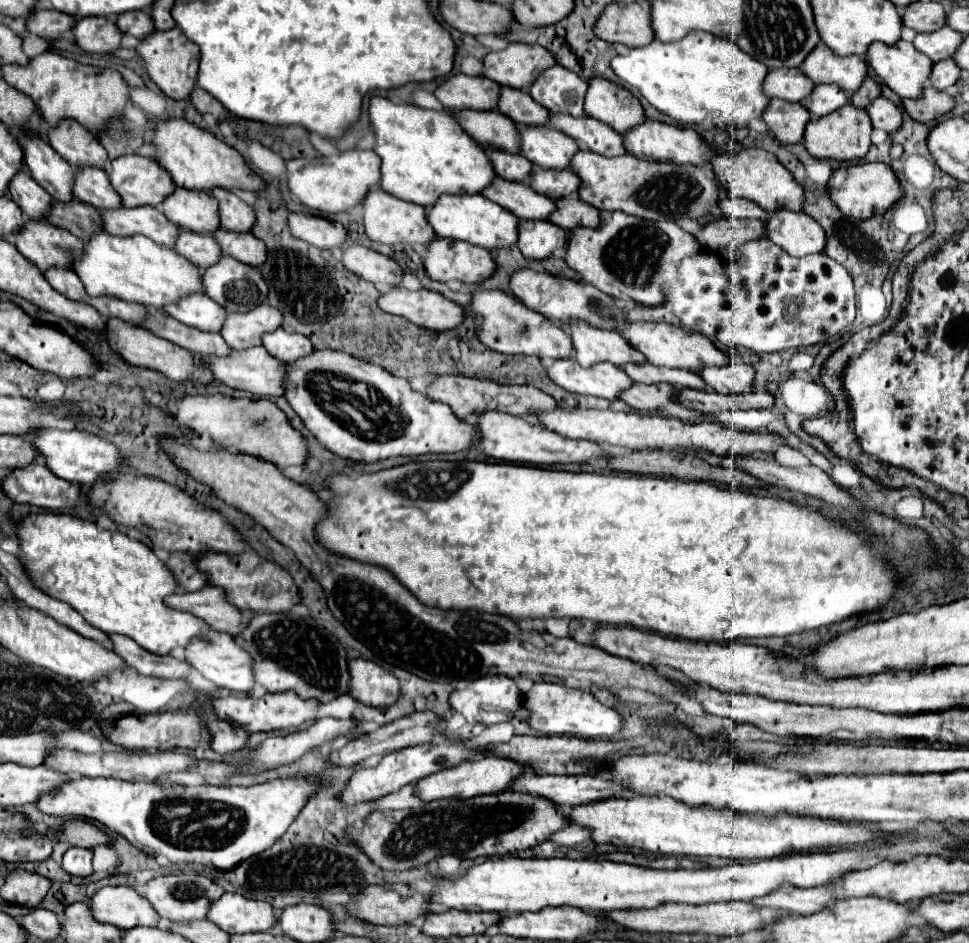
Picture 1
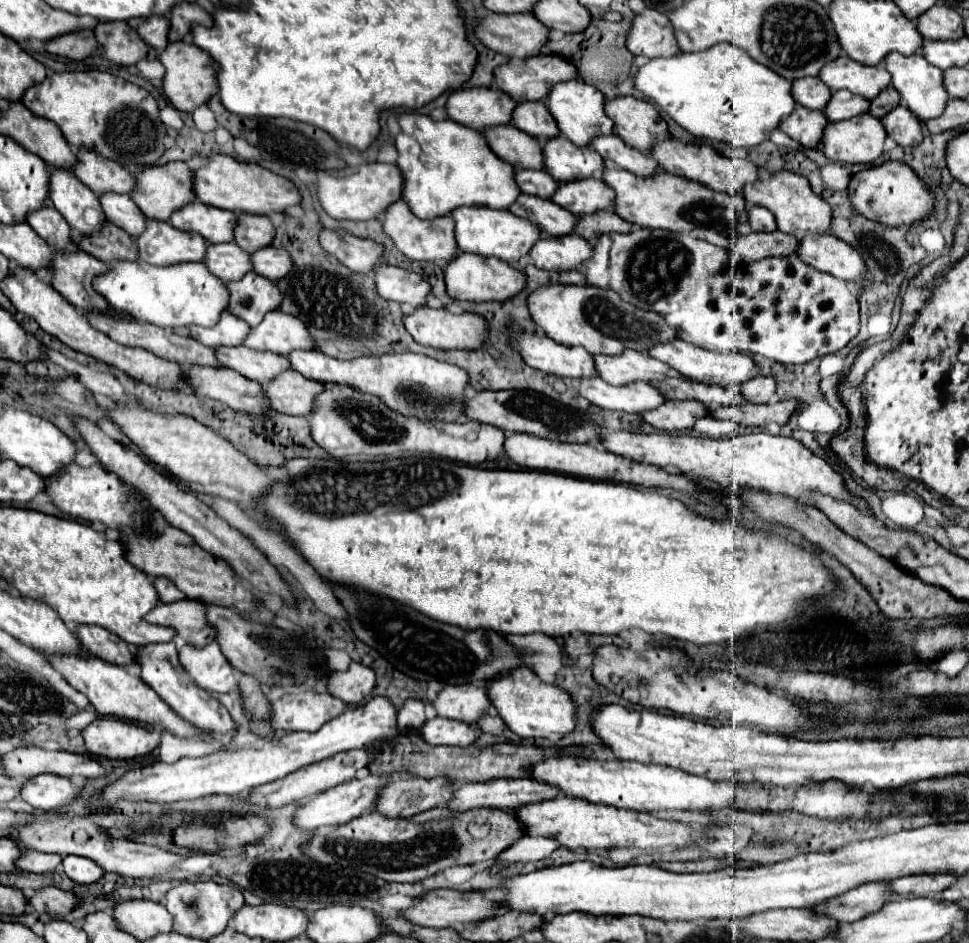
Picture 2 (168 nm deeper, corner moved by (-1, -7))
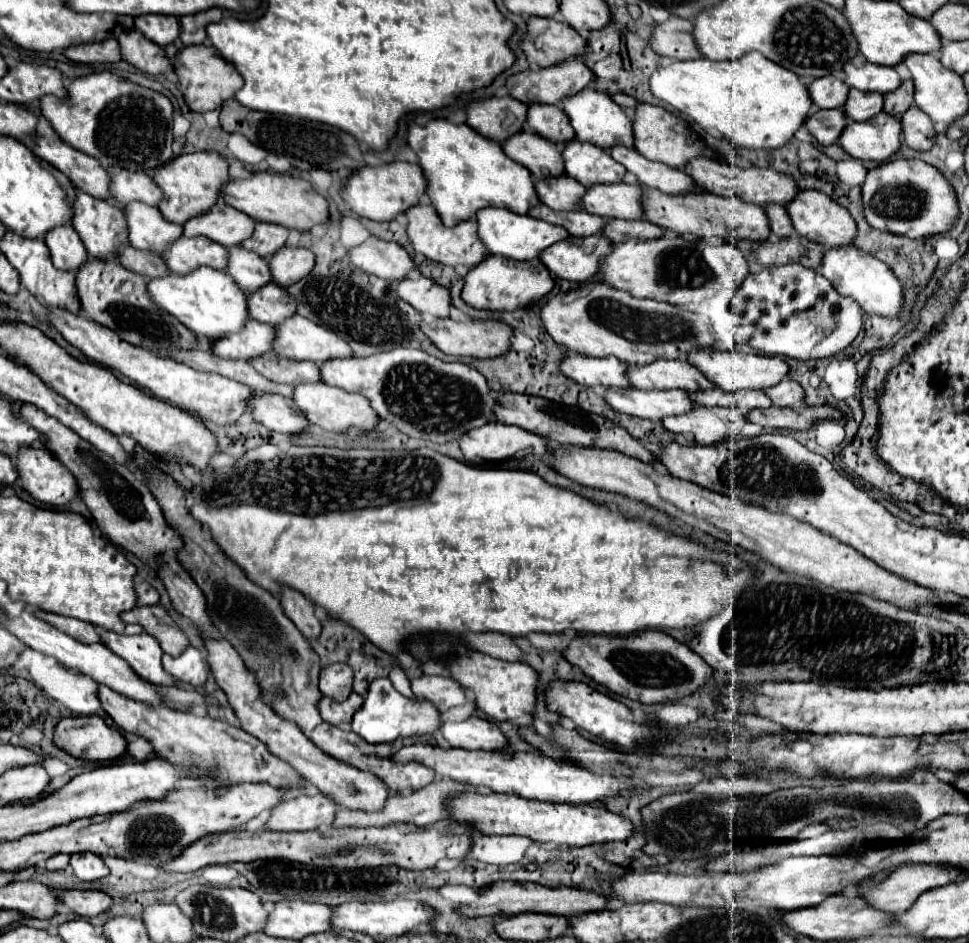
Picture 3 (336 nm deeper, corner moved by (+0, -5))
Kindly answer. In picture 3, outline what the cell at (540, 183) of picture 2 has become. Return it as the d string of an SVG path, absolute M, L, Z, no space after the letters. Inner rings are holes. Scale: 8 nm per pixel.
M560 175L560 177L548 177L548 179L536 179L536 191L540 195L540 201L548 205L554 211L574 211L578 209L586 187L574 181L572 177Z

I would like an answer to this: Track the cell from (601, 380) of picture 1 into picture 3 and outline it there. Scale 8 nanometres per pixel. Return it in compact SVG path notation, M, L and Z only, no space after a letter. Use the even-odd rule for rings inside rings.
M606 389L604 399L612 405L614 411L642 417L642 419L664 419L690 413L696 405L690 401L690 395L682 389L670 391L640 391L640 389Z

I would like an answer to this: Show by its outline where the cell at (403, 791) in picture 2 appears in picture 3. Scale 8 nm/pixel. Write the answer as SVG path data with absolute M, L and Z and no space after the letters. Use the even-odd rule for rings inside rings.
M202 637L204 647L208 651L208 665L210 671L218 683L218 687L226 693L230 707L234 709L236 717L242 723L242 729L250 735L258 737L268 745L268 749L280 757L282 761L290 763L302 777L306 777L310 783L314 783L322 793L334 797L340 805L348 809L362 809L362 811L378 811L384 807L384 801L388 799L388 787L372 773L360 771L356 767L344 765L342 761L336 761L334 757L326 755L322 749L318 749L292 721L286 721L278 717L262 699L260 699L260 687L254 679L254 675L246 669L244 661L236 653L236 649L226 639L208 639Z

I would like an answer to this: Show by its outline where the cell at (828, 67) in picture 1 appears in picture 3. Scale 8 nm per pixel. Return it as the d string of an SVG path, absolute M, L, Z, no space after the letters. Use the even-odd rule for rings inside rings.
M856 55L850 63L844 65L846 79L844 83L860 89L860 91L878 91L878 93L890 93L898 89L902 83L900 75L894 71L894 67L882 67L866 61L862 55Z

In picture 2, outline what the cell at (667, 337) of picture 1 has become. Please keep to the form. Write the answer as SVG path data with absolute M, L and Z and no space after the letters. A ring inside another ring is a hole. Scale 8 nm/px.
M673 339L673 341L667 341L667 343L657 343L653 345L647 355L667 363L671 369L675 369L677 373L681 373L683 377L691 379L691 381L699 381L699 383L707 383L707 385L721 385L721 387L727 387L727 385L733 385L737 387L739 383L747 381L753 377L753 371L755 371L755 363L749 355L745 353L737 353L737 351L731 351L731 353L715 353L715 351L707 351L707 349L701 349L693 343L687 343L683 339Z

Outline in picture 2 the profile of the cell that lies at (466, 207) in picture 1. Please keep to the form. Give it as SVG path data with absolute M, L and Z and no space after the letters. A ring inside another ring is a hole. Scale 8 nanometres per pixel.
M457 207L451 213L455 221L455 241L461 251L483 255L483 257L497 257L515 265L523 255L529 253L533 243L539 239L541 231L529 223L527 219L515 217L507 209L489 209L489 207Z

